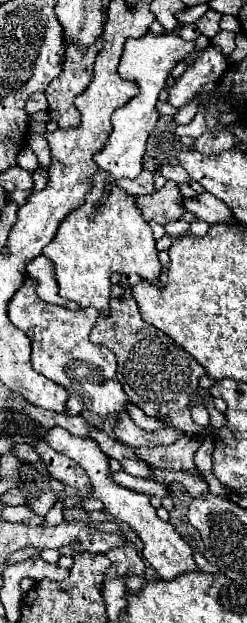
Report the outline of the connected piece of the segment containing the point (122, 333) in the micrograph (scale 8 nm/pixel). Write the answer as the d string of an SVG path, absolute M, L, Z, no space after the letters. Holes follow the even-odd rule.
M124 288L122 298L112 298L110 310L112 310L110 316L98 318L96 326L90 332L90 340L116 354L118 380L124 386L124 392L130 396L130 400L136 406L140 406L148 416L160 418L186 434L214 436L216 432L214 426L210 424L198 426L192 420L190 404L188 404L196 396L198 380L200 376L204 376L204 368L184 348L180 348L172 338L168 338L158 328L152 328L152 324L148 324L140 316L138 304L134 302L130 290ZM178 398L184 398L184 400L176 402Z

